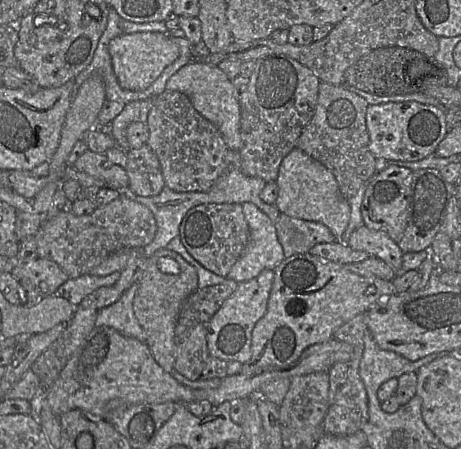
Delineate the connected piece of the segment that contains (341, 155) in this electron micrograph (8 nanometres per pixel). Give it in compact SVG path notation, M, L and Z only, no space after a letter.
M320 82L318 102L309 124L302 131L296 148L329 169L345 198L354 196L358 189L379 170L380 162L369 151L369 134L366 127L368 103L343 85Z

